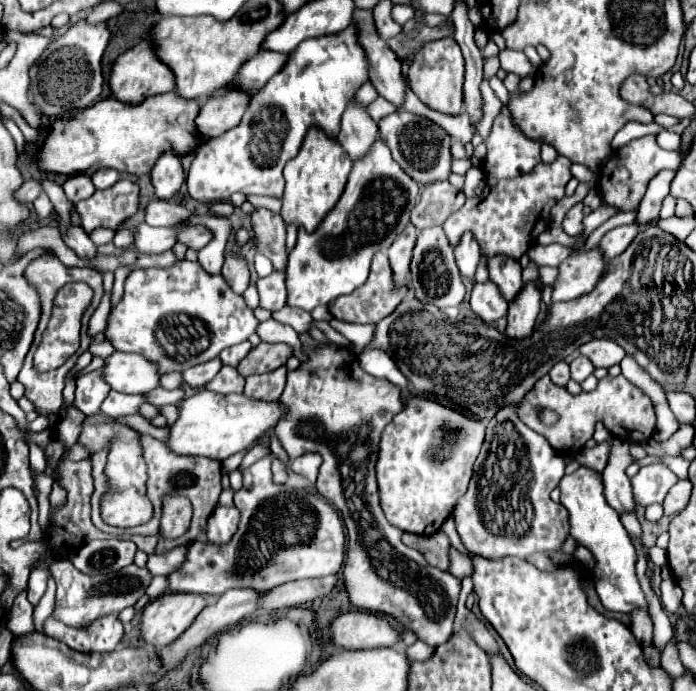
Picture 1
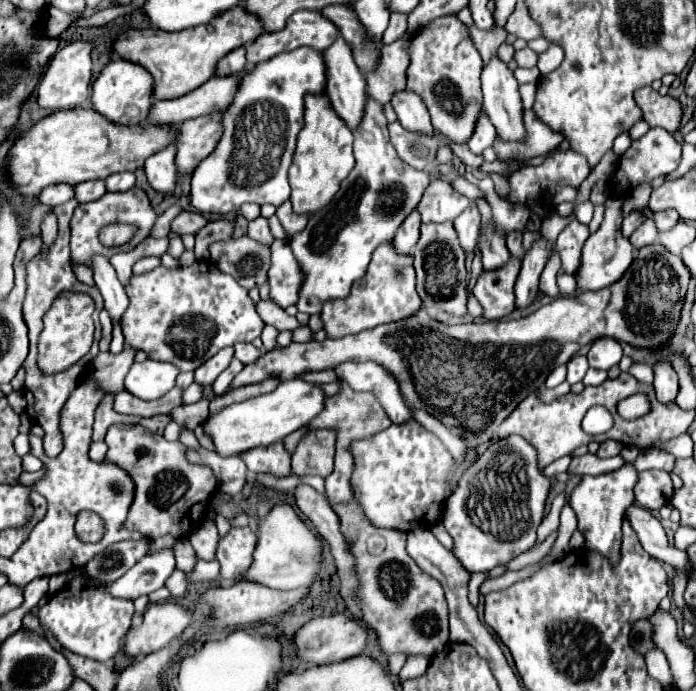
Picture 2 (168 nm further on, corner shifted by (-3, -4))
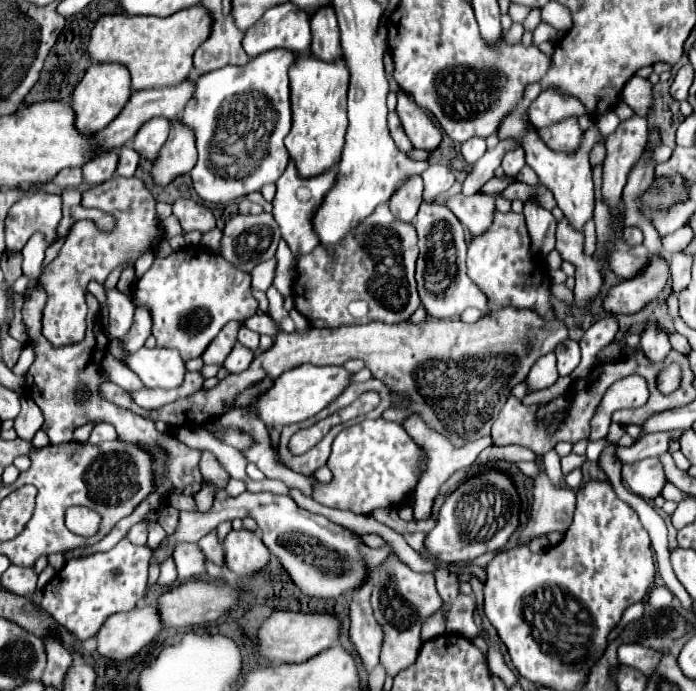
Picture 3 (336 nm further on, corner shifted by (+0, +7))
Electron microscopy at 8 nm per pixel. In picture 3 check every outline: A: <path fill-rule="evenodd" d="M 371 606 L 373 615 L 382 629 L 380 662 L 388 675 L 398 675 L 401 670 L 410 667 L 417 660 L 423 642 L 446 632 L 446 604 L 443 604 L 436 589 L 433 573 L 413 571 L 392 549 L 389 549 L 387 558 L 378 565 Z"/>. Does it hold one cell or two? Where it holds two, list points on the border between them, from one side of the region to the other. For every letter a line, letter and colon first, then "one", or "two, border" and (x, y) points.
A: two, border (444, 604), (422, 626), (420, 637), (424, 641)

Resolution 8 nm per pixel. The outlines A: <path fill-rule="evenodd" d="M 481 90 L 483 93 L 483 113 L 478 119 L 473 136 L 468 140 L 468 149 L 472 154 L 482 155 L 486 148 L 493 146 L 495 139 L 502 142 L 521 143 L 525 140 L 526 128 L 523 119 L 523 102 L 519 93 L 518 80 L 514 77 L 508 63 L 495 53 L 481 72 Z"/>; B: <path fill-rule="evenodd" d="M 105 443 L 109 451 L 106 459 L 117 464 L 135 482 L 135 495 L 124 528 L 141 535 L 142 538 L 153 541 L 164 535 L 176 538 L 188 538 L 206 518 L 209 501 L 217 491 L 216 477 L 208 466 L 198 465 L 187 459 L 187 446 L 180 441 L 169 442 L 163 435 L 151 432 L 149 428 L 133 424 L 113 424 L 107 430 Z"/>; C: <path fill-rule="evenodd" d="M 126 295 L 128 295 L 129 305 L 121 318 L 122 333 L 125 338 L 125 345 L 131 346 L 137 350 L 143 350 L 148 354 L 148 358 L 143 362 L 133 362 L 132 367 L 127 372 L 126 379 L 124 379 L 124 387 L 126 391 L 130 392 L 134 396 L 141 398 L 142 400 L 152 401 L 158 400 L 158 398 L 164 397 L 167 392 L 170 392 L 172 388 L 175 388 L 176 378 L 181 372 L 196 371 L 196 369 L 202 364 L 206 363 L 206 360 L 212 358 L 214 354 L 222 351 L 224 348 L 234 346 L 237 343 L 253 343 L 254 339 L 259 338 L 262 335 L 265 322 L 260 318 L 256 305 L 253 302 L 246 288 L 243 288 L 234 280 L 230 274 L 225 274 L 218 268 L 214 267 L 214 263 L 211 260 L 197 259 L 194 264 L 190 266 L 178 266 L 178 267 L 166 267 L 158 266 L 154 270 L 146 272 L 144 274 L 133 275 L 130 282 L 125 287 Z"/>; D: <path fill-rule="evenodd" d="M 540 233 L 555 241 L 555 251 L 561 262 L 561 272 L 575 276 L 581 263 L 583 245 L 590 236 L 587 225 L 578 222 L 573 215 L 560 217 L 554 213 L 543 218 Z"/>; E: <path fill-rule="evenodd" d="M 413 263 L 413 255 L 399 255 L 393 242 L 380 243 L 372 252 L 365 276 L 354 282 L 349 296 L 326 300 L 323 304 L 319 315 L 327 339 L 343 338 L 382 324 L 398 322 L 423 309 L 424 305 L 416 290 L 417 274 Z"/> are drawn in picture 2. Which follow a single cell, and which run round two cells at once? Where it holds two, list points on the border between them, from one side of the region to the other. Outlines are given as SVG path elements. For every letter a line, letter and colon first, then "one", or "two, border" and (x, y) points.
A: two, border (484, 112), (493, 126), (497, 138)
B: one
C: two, border (149, 358), (170, 361), (181, 371)
D: two, border (573, 219), (559, 232), (556, 240)
E: one

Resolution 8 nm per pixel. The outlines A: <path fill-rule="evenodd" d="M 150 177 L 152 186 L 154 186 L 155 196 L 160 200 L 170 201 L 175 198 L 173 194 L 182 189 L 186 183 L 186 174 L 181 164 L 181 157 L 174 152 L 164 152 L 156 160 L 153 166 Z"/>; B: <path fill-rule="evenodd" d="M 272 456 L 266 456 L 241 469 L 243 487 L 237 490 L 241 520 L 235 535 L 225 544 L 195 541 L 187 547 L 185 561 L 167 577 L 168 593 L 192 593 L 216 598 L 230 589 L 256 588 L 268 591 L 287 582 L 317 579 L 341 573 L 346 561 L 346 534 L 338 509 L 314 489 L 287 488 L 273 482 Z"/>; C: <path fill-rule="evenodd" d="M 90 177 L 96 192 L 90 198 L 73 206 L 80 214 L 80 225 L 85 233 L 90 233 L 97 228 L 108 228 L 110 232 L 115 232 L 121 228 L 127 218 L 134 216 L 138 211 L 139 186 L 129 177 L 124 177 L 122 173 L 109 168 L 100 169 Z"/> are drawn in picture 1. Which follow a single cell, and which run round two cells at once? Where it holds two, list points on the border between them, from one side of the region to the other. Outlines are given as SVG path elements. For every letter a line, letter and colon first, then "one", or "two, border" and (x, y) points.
A: one
B: one
C: two, border (124, 177), (109, 187), (96, 189)

